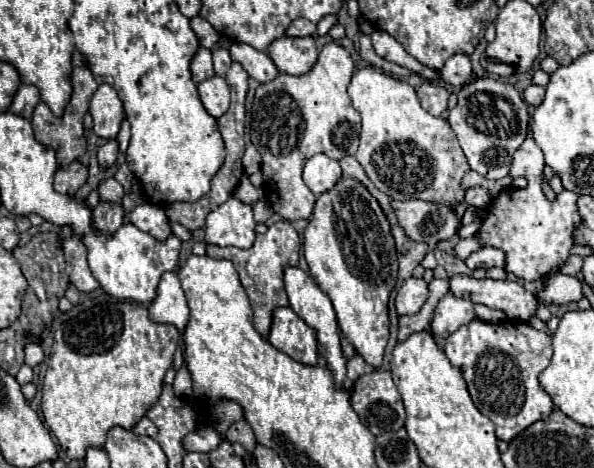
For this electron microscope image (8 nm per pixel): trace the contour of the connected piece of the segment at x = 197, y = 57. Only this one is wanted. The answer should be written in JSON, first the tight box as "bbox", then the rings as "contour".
{"bbox":[190,48,214,84],"contour":[[[198,48],[198,52],[194,54],[192,62],[190,62],[190,72],[192,72],[192,80],[198,84],[210,76],[214,76],[214,68],[212,68],[212,54],[206,48]]]}

